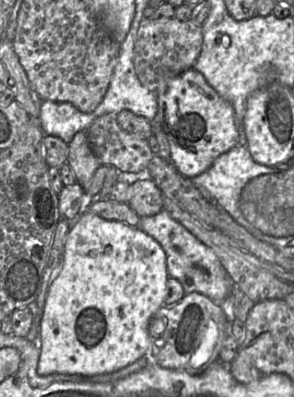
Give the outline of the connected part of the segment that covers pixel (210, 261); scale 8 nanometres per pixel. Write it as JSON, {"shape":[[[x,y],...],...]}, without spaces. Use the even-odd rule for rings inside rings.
{"shape":[[[161,210],[153,216],[140,218],[139,227],[162,246],[167,257],[169,276],[176,278],[182,283],[186,294],[192,292],[204,294],[228,309],[236,287],[214,251],[175,220],[166,210]]]}

